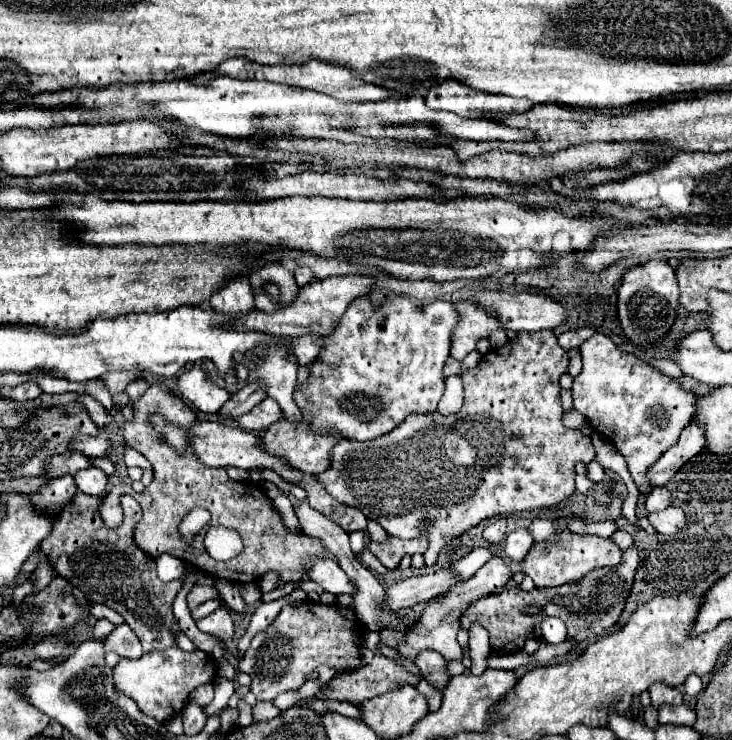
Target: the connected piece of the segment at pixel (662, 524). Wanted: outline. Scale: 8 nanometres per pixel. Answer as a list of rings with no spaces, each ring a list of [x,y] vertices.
[[[669,506],[663,512],[647,514],[651,526],[661,534],[675,534],[685,526],[685,512],[679,506]]]

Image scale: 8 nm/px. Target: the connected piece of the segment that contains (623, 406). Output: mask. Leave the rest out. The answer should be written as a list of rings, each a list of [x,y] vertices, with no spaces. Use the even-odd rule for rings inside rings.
[[[593,334],[579,350],[583,356],[583,370],[575,376],[571,386],[575,408],[605,440],[613,442],[623,454],[635,484],[647,494],[649,482],[645,472],[661,452],[677,442],[681,430],[689,424],[695,412],[695,394],[683,390],[673,378],[661,374],[635,354],[619,350],[611,338],[603,334]]]

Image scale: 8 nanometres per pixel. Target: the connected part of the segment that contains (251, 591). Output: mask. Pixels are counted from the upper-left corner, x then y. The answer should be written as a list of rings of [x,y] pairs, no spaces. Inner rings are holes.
[[[251,582],[251,584],[241,586],[241,596],[243,596],[243,600],[245,600],[249,606],[253,606],[253,604],[259,602],[259,598],[261,598],[261,590],[257,588],[255,582]]]

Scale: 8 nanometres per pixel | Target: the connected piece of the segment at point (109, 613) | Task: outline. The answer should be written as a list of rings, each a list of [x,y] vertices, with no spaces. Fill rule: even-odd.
[[[91,604],[91,614],[93,614],[95,618],[107,618],[107,620],[111,620],[115,626],[125,622],[117,612],[113,612],[113,610],[109,610],[109,608],[101,606],[101,604]]]

